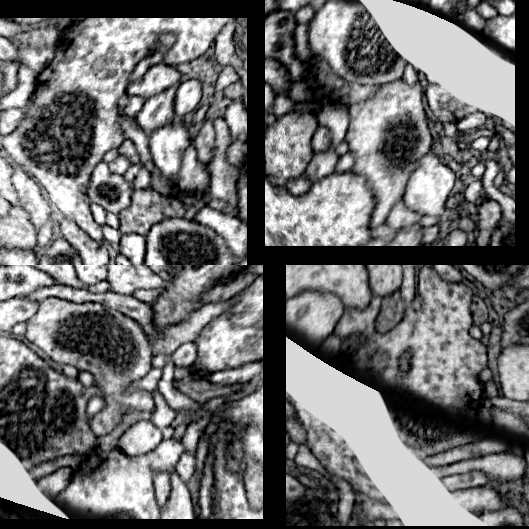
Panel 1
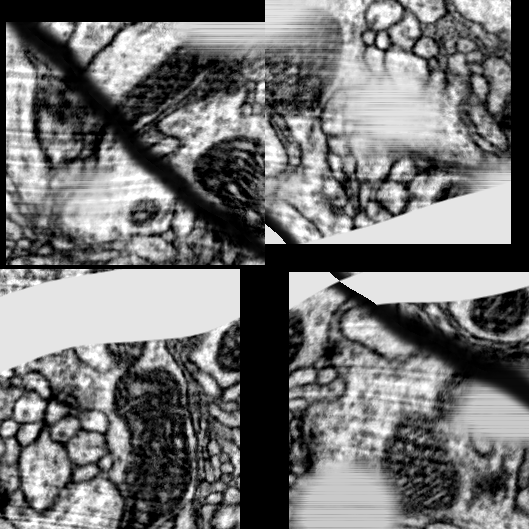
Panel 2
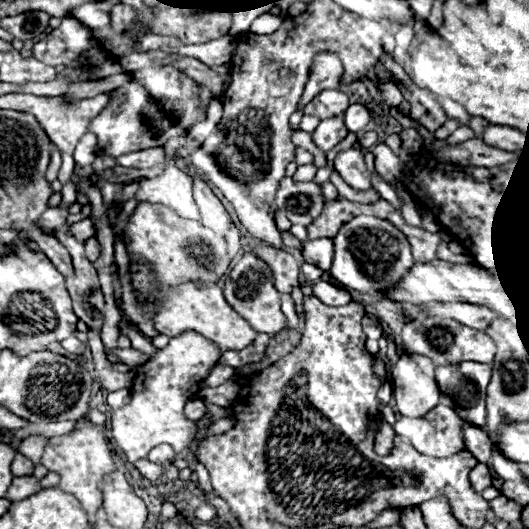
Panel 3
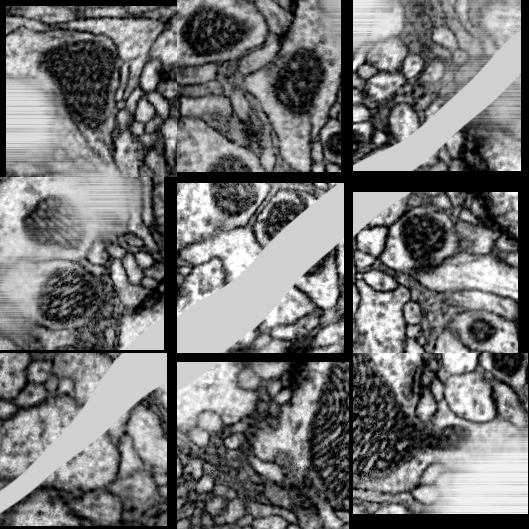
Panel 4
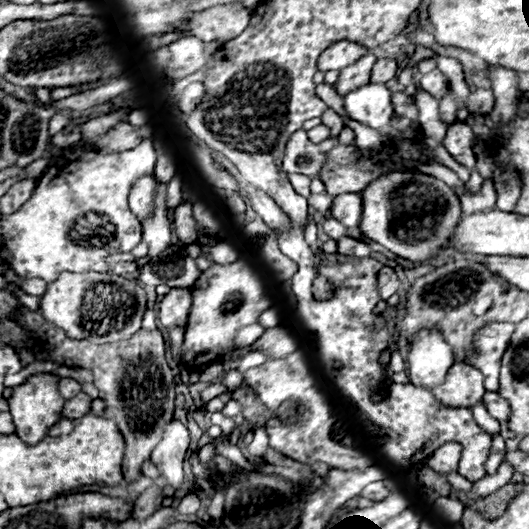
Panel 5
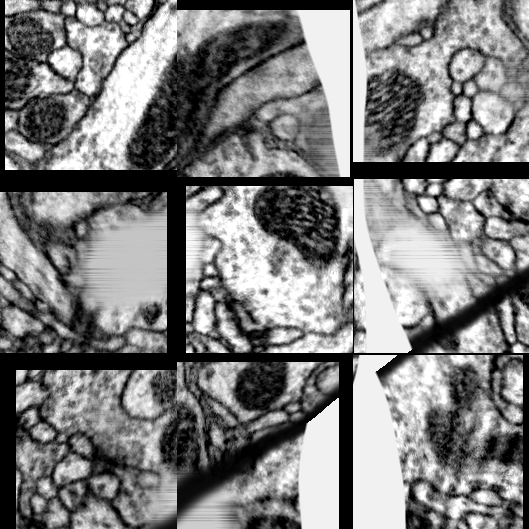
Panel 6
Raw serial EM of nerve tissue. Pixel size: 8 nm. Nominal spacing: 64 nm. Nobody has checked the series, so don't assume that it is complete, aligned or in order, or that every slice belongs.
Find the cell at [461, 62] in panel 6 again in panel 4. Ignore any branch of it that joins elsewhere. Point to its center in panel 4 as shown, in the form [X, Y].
[389, 54]

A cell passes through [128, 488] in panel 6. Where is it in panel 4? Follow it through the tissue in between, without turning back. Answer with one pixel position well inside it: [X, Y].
[33, 394]

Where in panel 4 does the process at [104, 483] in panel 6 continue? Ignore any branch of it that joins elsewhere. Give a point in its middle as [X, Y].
[39, 372]

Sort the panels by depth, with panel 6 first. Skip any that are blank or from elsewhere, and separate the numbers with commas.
6, 2, 5, 1, 3, 4

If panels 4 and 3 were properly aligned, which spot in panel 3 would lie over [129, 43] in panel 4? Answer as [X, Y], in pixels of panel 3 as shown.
[59, 120]

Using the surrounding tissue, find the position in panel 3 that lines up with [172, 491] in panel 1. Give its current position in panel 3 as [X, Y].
[80, 273]

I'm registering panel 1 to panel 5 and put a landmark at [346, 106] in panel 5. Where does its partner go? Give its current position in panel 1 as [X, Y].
[146, 139]

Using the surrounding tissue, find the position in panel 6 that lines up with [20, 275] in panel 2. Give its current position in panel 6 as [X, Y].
[83, 399]

